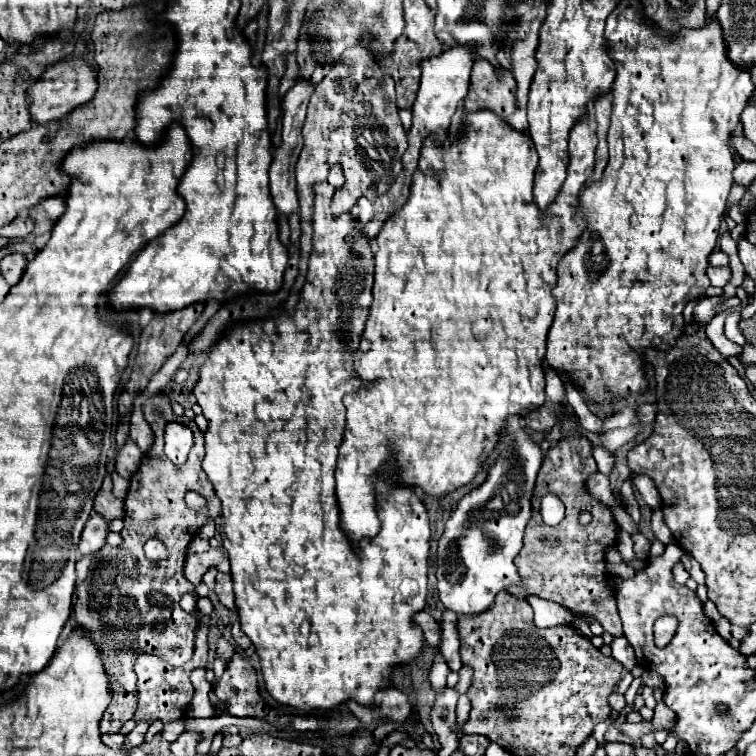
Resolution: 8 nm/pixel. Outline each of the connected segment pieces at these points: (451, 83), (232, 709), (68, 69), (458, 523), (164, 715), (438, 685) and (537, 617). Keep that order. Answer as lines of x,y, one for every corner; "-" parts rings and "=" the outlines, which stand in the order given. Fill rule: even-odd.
452,46
436,58
424,60
422,68
422,82
418,90
418,98
412,108
412,126
408,131
408,148
402,156
404,167
408,170
415,169
418,165
420,150
426,136
434,136
438,145
443,145
451,126
454,112
458,110
460,102
466,98
470,86
470,70
476,58
476,50
468,46
-
420,148
420,150
416,150
=
234,654
228,662
214,694
226,702
226,710
238,718
252,718
256,712
266,710
256,688
256,670
242,654
=
74,56
74,60
62,60
58,64
48,66
46,74
38,82
34,82
32,88
28,90
28,96
32,100
32,104
30,104
32,120
38,124
46,124
50,120
58,120
58,118
66,116
74,108
86,104
96,94
96,88
98,88
96,78
98,78
98,72
86,60
82,60
78,56
=
510,416
506,436
498,444
500,458
488,472
488,480
464,496
446,522
438,542
438,590
442,604
464,616
488,610
500,590
520,584
514,558
522,548
524,528
532,516
532,488
542,466
540,446
522,430
522,418
=
144,654
138,656
136,662
136,674
138,674
138,712
132,722
172,722
180,720
186,714
186,708
190,704
190,698
193,698
194,687
190,681
189,674
186,674
181,667
172,667
161,658
=
438,656
436,662
434,662
434,666
432,666
432,672
430,672
430,682
432,682
432,688
434,688
436,694
440,694
440,690
444,688
448,672
450,672
450,670
448,670
446,662
442,660
442,656
=
526,598
528,604
534,608
534,624
538,628
550,628
550,626
572,626
574,616
560,608
556,602
542,602
540,598

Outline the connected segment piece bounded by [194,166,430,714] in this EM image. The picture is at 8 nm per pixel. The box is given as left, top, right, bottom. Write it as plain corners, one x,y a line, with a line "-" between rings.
336,166
328,178
320,184
316,184
316,202
314,202
314,250
310,254
308,262
308,276
306,286
300,294
300,302
296,306
294,316
278,316
272,322
252,322
252,324
240,324
234,326
222,340
218,340
210,354
206,364
200,370
200,380
194,388
194,396
202,408
204,418
208,420
208,432
204,436
206,440
206,458
202,462
202,468
206,476
212,480
216,496
222,500
222,524
220,532
224,534
222,546
228,552
230,558
230,576
234,582
234,594
236,594
236,608
242,624
242,632
252,640
256,654
260,658
260,668
264,676
264,688
266,692
282,706
290,706
296,710
308,710
316,714
330,714
338,712
340,706
354,700
360,706
372,708
374,694
380,690
386,690
392,686
392,670
400,666
412,664
422,648
424,648
424,634
420,628
414,628
414,614
424,610
426,606
426,594
428,594
428,552
430,552
430,526
428,526
428,514
420,498
414,494
412,488
404,486
388,486
384,482
378,482
378,512
382,520
380,534
370,540
360,542
360,552
356,554
348,538
340,530
340,510
334,496
334,468
338,460
338,448
344,438
346,428
346,408
342,404
344,394
354,392
362,386
362,380
354,376
352,370
352,356
356,352
360,332
364,330
364,320
368,306
372,302
372,284
374,284
374,254
370,248
370,242
364,240
364,236
356,230
356,220
350,214
342,214
340,218
332,216
330,204
334,198
334,192
340,190
344,184
344,174
340,166

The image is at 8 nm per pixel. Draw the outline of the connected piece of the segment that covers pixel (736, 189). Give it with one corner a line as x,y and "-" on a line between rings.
734,184
734,186
732,186
732,190
730,190
730,196
728,196
728,204
726,204
726,212
724,212
724,216
728,216
728,210
730,210
732,206
740,204
740,200
742,200
744,192
746,192
746,190
744,190
740,184

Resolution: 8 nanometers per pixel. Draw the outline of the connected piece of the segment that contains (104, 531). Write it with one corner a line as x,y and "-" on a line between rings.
94,514
90,516
82,538
80,538
80,552
84,556
94,556
106,546
106,536
108,536
108,524
102,516

